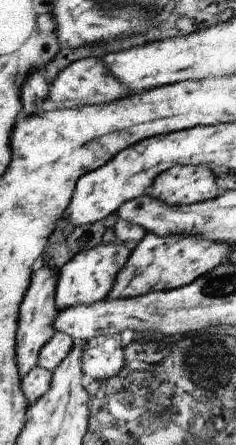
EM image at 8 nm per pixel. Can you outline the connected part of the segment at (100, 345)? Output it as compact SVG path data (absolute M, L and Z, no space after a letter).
M102 335L86 341L84 373L88 381L104 381L122 369L122 345L118 335Z

